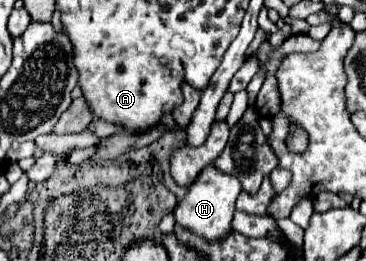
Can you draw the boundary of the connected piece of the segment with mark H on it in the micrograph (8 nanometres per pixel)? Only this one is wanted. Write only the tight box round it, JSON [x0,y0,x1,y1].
[175,166,241,242]

